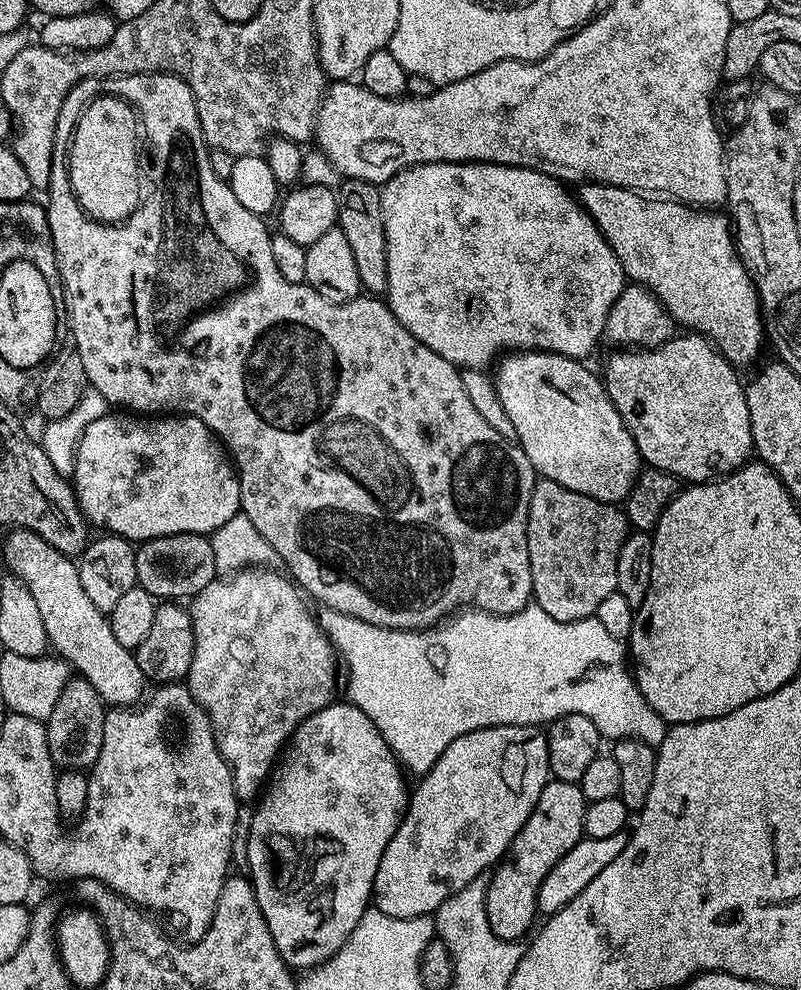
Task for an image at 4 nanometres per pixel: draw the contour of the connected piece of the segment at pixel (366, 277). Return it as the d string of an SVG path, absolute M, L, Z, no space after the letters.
M341 179L336 188L338 198L338 227L354 250L354 266L358 266L361 289L368 294L387 293L386 282L386 234L382 222L382 198L380 188L365 180Z

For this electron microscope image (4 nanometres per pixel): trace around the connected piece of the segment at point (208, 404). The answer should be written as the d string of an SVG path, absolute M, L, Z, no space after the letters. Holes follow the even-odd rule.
M143 72L133 76L95 76L78 82L78 86L66 94L62 110L58 110L58 126L54 130L54 142L50 145L46 195L50 238L54 242L54 254L64 287L71 343L82 358L89 385L98 390L98 394L102 394L109 405L116 407L117 404L120 407L117 409L132 414L183 414L202 421L234 461L240 477L240 512L254 522L254 530L258 530L258 534L262 534L262 538L266 538L266 542L270 542L276 551L276 560L288 567L287 575L313 601L316 599L324 604L320 606L327 611L346 614L379 628L403 632L419 632L422 628L433 627L465 606L481 612L492 612L496 616L509 616L529 604L532 600L532 575L528 549L528 511L538 479L530 458L526 458L519 444L502 438L502 434L498 434L498 430L489 426L486 418L474 410L466 394L466 386L462 386L461 369L446 362L442 354L434 354L430 346L418 342L418 338L414 338L410 330L406 330L406 326L394 318L383 299L361 294L355 300L335 304L322 298L322 294L318 294L318 290L306 282L295 284L282 278L278 266L274 266L274 254L270 254L273 233L268 232L262 217L246 210L246 206L234 198L234 190L227 179L214 174L210 149L202 134L202 122L198 122L194 94L182 78L168 72ZM109 94L121 98L134 96L130 104L137 117L143 116L148 122L152 120L150 128L160 128L160 120L174 120L174 124L180 124L180 128L184 126L184 132L190 134L190 146L196 146L194 182L190 182L186 192L182 192L178 198L162 203L164 220L139 220L136 214L123 223L93 220L84 212L71 188L68 152L71 150L76 123L92 100Z

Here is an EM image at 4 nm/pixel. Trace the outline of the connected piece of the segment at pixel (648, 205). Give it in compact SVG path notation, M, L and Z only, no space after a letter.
M584 182L578 191L581 208L596 223L606 242L622 262L625 277L653 292L666 312L681 329L707 336L729 362L737 366L752 364L766 348L764 317L756 284L736 253L736 241L727 215L701 210L671 198L649 198L631 188Z

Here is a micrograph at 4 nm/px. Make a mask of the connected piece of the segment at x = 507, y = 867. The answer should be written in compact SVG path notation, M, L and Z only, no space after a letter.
M552 778L542 794L538 794L538 802L530 818L526 818L522 830L518 830L510 851L495 865L488 881L486 918L490 922L490 930L494 930L498 938L520 942L525 939L524 935L529 935L528 927L532 919L538 916L538 886L542 886L542 878L554 870L554 862L558 862L566 850L574 850L584 836L585 807L586 801L579 783L571 784Z

